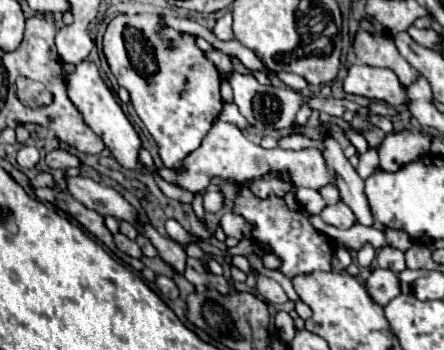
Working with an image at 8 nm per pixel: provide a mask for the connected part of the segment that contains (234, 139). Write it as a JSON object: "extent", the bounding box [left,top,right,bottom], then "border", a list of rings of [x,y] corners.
{"extent":[159,119,335,193],"border":[[[215,119],[211,129],[201,141],[199,151],[187,159],[187,171],[183,175],[171,175],[167,169],[159,169],[159,175],[179,187],[185,187],[191,193],[203,191],[209,185],[211,177],[221,177],[221,179],[231,179],[237,183],[245,183],[247,179],[253,179],[255,175],[263,175],[263,171],[291,171],[291,179],[299,183],[299,187],[311,187],[311,189],[321,189],[325,185],[335,185],[335,177],[327,171],[327,161],[319,149],[301,149],[301,151],[287,151],[281,147],[275,149],[263,149],[261,145],[249,141],[239,127]]]}

